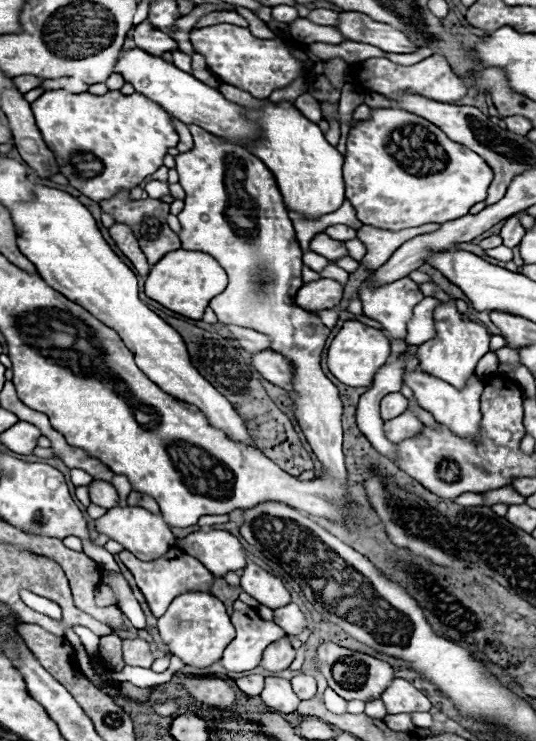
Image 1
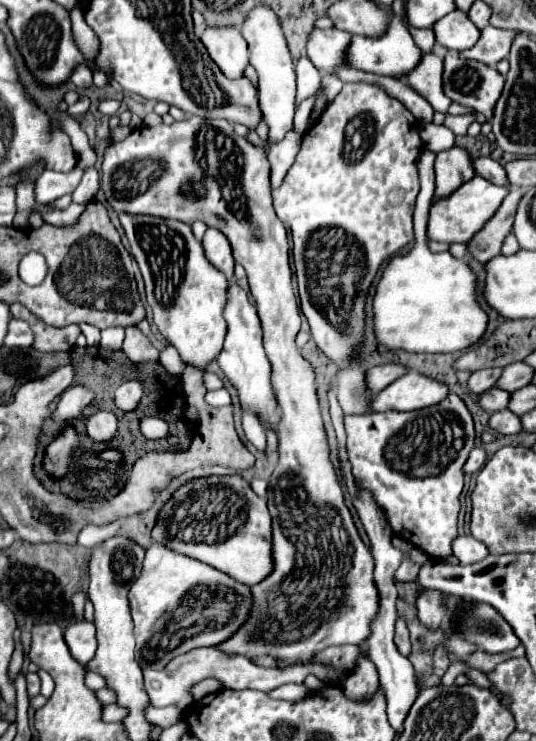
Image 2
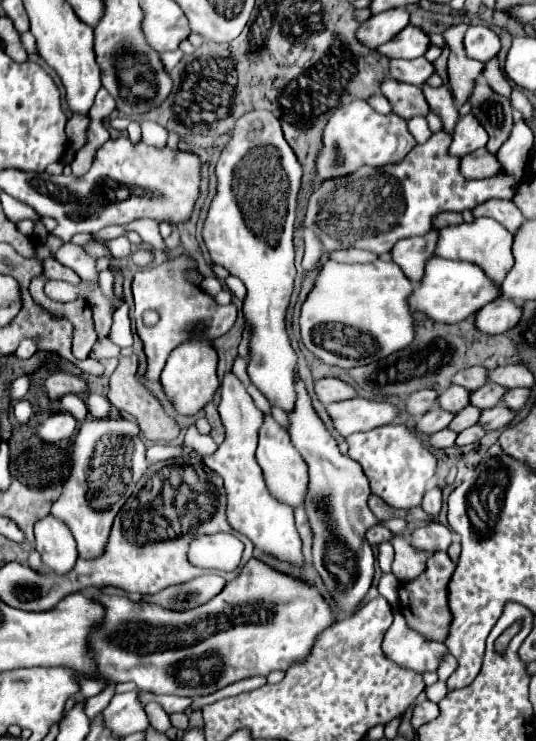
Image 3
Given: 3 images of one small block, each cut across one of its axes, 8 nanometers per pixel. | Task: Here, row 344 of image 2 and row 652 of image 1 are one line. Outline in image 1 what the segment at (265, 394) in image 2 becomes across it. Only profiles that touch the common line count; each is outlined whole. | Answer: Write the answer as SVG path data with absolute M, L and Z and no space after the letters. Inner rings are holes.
M240 600L234 602L230 618L236 628L236 638L226 646L220 660L230 672L246 672L256 668L262 660L264 648L286 636L276 622L262 620L256 608L246 606Z

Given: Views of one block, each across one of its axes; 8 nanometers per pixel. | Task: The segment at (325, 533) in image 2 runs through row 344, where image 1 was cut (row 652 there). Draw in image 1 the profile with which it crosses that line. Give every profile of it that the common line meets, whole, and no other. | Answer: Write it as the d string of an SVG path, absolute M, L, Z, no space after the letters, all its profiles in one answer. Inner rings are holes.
M280 638L276 642L272 642L266 650L264 650L264 656L262 656L262 662L260 666L264 670L270 670L270 672L280 672L280 670L286 670L292 660L296 658L296 650L292 648L290 644L290 638Z

